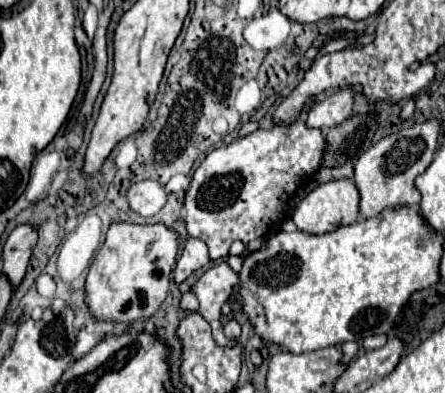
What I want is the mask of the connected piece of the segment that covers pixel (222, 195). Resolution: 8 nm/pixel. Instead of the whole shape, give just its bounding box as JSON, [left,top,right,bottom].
[184,119,326,261]

